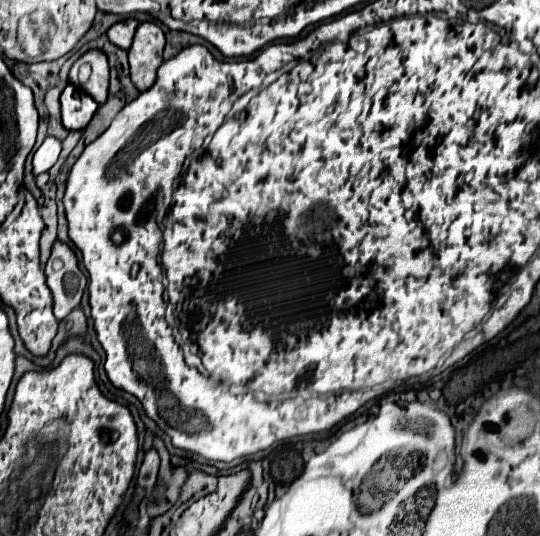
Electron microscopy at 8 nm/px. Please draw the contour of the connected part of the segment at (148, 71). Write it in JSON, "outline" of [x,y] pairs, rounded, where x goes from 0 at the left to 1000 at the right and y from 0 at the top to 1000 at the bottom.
{"outline":[[[287,41],[257,45],[239,90],[243,149],[257,168],[272,168],[287,153],[291,127],[302,116],[302,86],[306,63]]]}

